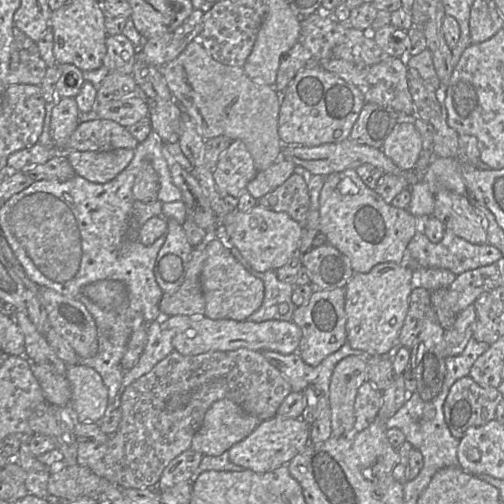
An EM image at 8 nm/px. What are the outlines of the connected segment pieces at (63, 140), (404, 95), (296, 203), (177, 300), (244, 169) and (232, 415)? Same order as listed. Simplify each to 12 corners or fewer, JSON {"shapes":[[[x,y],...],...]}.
{"shapes":[[[57,97],[52,110],[54,146],[67,149],[79,124],[75,98]],[[405,58],[358,66],[315,63],[356,86],[366,103],[415,117]],[[297,173],[257,200],[300,226],[310,209]],[[205,243],[193,247],[182,285],[162,295],[162,316],[205,314]],[[234,140],[211,172],[219,195],[236,208],[258,171]],[[233,401],[205,413],[190,449],[219,456],[261,422]]]}

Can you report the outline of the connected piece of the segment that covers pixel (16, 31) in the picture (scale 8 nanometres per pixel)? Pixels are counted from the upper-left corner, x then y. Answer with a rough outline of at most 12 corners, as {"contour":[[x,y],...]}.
{"contour":[[16,26],[7,85],[40,85],[47,65]]}

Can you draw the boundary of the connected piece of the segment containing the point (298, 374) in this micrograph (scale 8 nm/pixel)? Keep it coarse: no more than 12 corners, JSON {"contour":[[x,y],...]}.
{"contour":[[347,342],[315,367],[298,352],[262,351],[293,392],[314,386],[327,399],[337,363],[366,353]]}

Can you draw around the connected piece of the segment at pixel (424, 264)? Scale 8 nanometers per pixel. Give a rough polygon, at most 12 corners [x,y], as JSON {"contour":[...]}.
{"contour":[[445,229],[416,232],[406,248],[415,285],[447,289],[457,275],[503,254]]}

